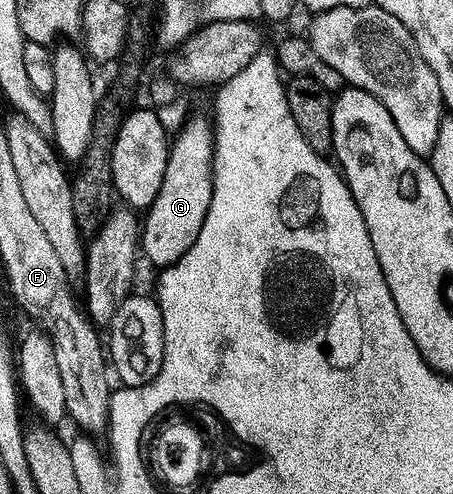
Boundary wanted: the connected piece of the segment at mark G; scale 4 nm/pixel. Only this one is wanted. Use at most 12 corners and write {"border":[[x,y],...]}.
{"border":[[188,120],[141,221],[141,253],[176,265],[201,235],[215,138]]}

